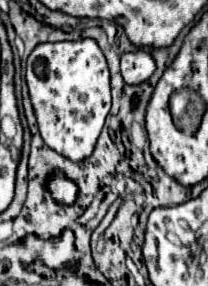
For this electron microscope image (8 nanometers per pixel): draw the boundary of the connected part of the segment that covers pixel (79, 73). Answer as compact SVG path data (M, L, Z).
M94 39L40 43L26 61L26 85L44 143L66 159L92 155L111 109L110 71Z

